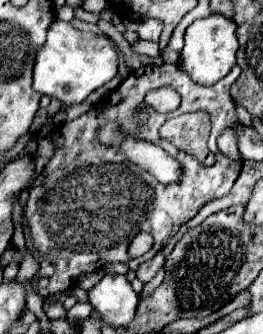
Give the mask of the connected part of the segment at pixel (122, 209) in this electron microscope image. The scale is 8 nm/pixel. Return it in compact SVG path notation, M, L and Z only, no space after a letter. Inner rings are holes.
M164 64L164 66L148 66L134 70L110 96L114 100L102 100L98 106L94 106L90 112L82 114L80 118L62 124L58 130L54 130L54 154L44 166L44 180L42 184L30 186L30 196L24 210L24 222L30 226L30 236L34 248L50 260L54 266L54 274L48 278L48 286L38 290L40 298L52 296L56 292L64 292L72 288L78 280L78 276L86 272L96 272L112 262L126 262L132 270L138 268L138 264L150 260L156 252L162 250L162 246L175 235L178 228L194 218L204 204L210 200L226 196L242 168L242 160L232 160L224 156L216 140L224 130L240 130L240 120L236 116L236 104L230 98L230 86L240 76L240 66L234 66L234 70L218 80L214 86L200 86L184 74L184 70L178 64ZM180 84L180 96L182 104L172 114L158 114L150 106L146 106L144 96L152 88ZM144 110L148 114L148 120L144 126L138 126L134 112ZM196 110L208 110L210 112L211 131L208 139L208 147L216 154L214 166L204 166L196 162L190 154L184 154L182 150L174 148L172 144L166 144L158 130L160 126L174 114L184 112L196 112ZM108 120L120 120L124 122L126 132L138 130L142 138L148 138L154 144L160 144L166 148L172 156L176 156L182 162L182 182L172 186L158 184L148 172L140 170L132 162L128 162L116 148L106 148L96 140L96 128L102 126ZM140 232L148 232L154 236L154 246L150 252L146 252L140 258L128 256L128 244L134 240L134 236ZM50 250L56 250L56 256L50 256Z

